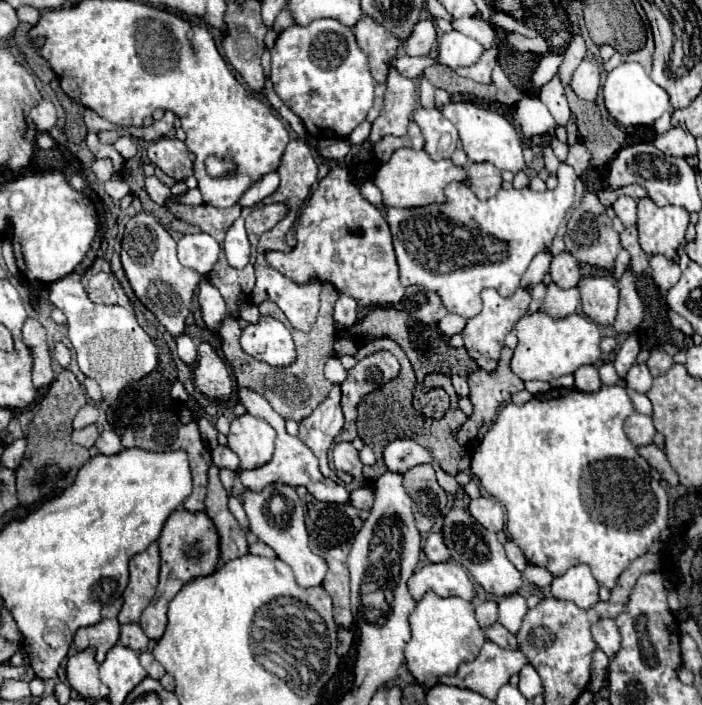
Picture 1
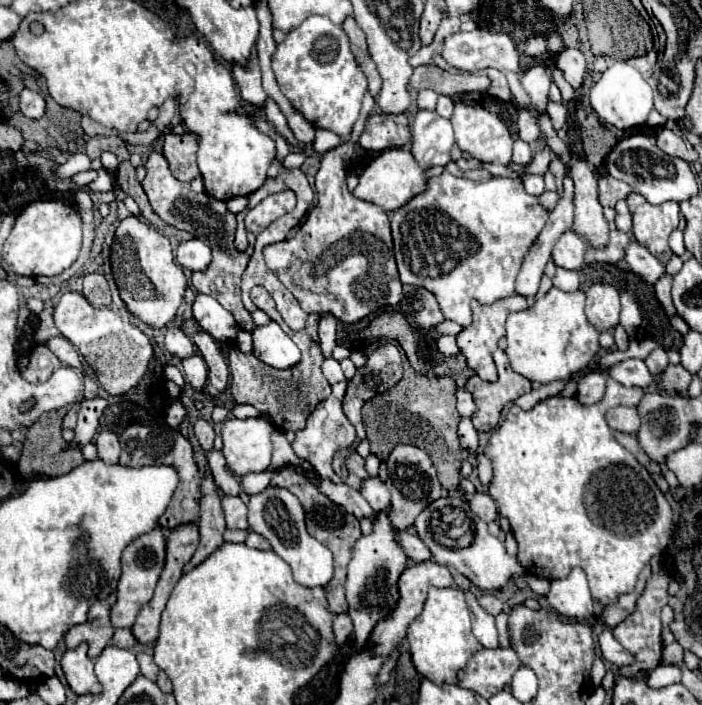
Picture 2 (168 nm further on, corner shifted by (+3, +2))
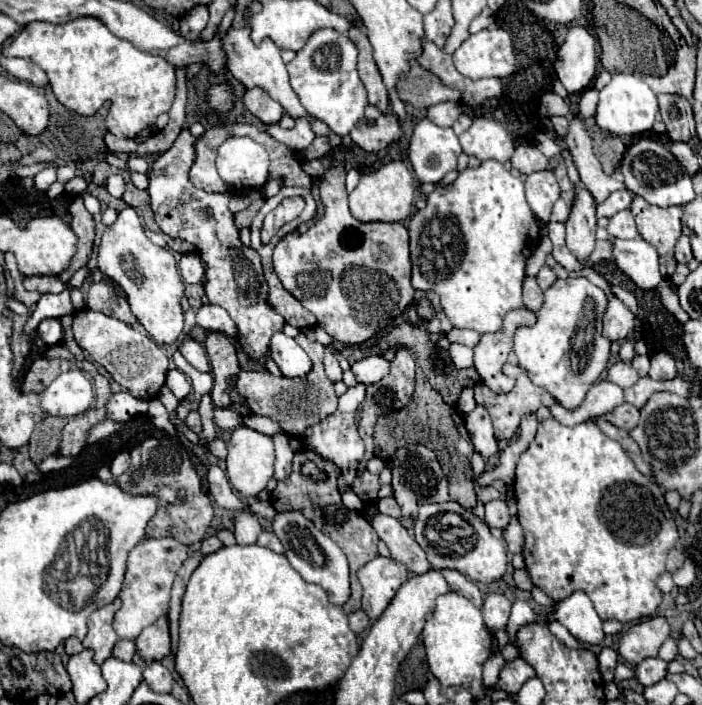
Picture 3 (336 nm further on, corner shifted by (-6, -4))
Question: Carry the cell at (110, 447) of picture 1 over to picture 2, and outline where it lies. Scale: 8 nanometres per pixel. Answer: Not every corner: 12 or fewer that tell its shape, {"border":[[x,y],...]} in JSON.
{"border":[[100,430],[94,444],[98,458],[118,462],[120,442],[114,432]]}

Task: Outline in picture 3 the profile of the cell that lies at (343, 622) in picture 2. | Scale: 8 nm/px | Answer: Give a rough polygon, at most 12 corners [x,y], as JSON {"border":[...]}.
{"border":[[363,610],[349,614],[349,626],[361,634],[371,620]]}

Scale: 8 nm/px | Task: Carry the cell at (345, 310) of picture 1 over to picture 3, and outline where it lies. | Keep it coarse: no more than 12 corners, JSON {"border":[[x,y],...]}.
{"border":[[333,344],[325,348],[325,374],[331,382],[341,380],[341,368],[333,356]]}

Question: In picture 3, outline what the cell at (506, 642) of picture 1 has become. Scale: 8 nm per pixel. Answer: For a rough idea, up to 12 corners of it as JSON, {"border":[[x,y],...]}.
{"border":[[443,570],[453,592],[483,606],[483,596],[475,582],[457,570]]}

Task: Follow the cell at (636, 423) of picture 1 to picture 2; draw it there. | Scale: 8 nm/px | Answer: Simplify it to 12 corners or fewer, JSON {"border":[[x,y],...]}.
{"border":[[612,408],[606,414],[610,428],[636,434],[640,418],[636,408]]}

